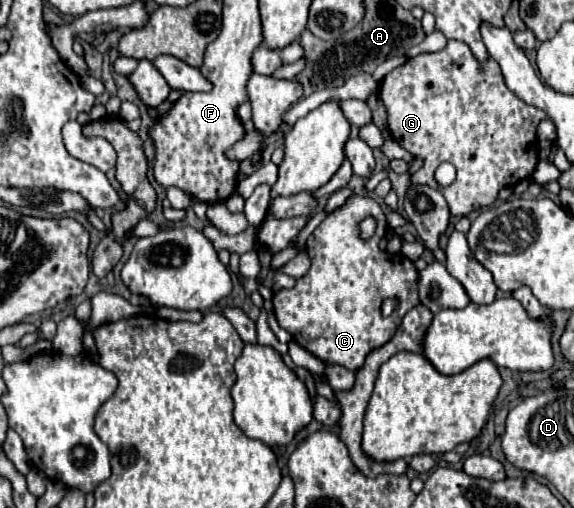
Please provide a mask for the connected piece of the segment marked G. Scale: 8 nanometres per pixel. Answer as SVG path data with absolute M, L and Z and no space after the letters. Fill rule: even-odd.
M450 39L442 51L420 53L414 59L408 59L380 81L378 97L388 113L390 137L416 159L422 159L422 169L412 173L410 185L430 185L440 189L448 201L450 213L456 217L466 217L476 209L492 205L498 199L500 189L512 187L522 179L530 179L538 165L536 129L540 121L548 119L546 113L516 97L506 87L500 65L494 59L488 59L486 65L480 65L472 57L470 47L462 41ZM444 161L450 161L458 173L450 187L438 187L434 179L436 167Z

